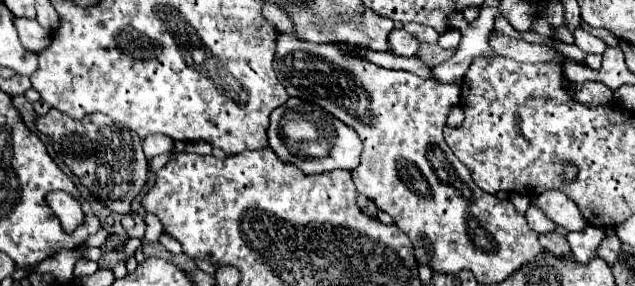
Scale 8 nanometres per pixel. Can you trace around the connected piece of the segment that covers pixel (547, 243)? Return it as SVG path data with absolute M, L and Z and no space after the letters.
M551 231L551 233L543 233L543 235L539 235L539 243L541 243L543 249L551 251L553 255L565 255L565 253L571 253L565 235L561 235L561 233L557 233L557 231Z

